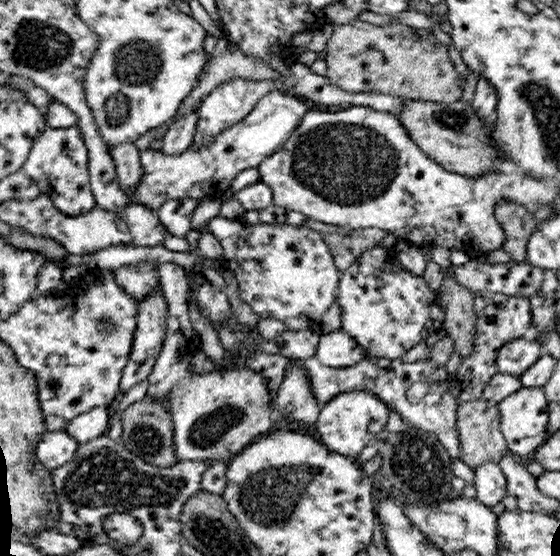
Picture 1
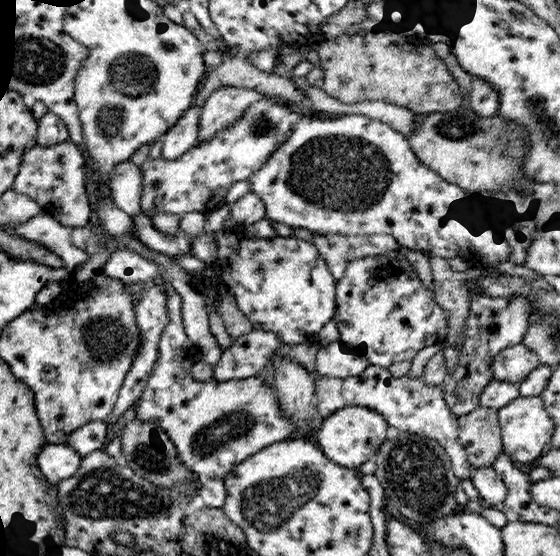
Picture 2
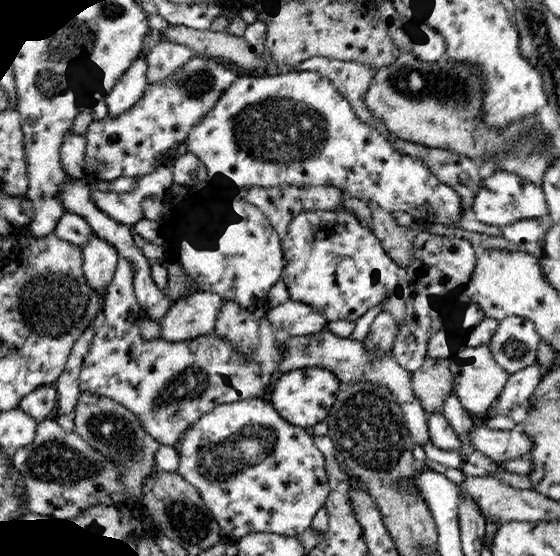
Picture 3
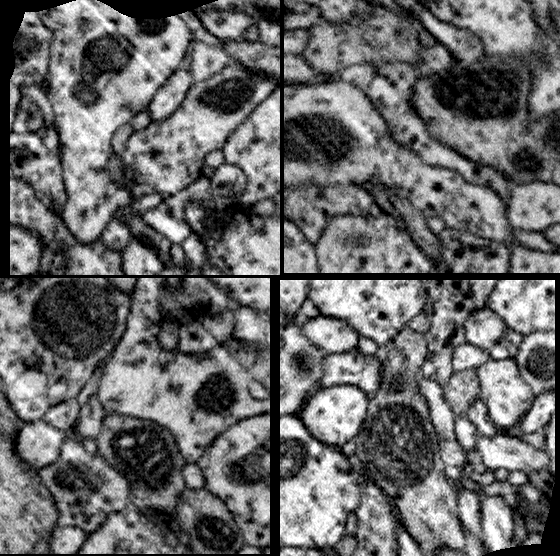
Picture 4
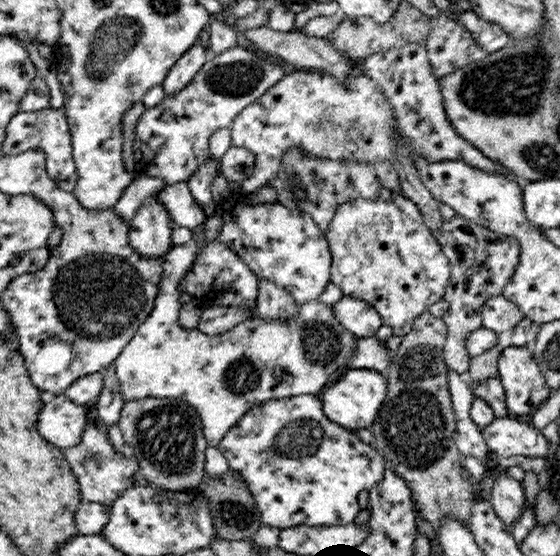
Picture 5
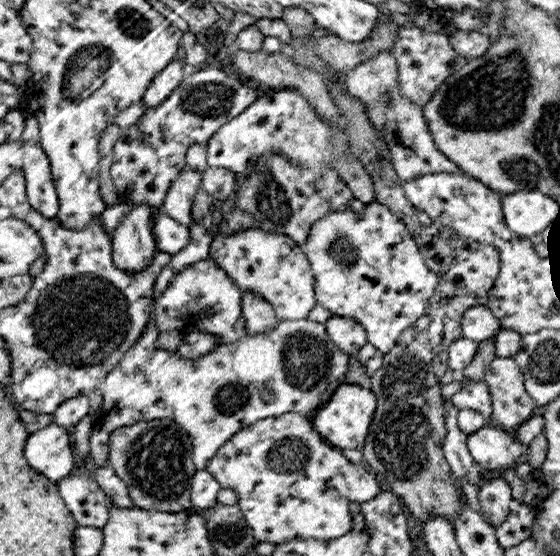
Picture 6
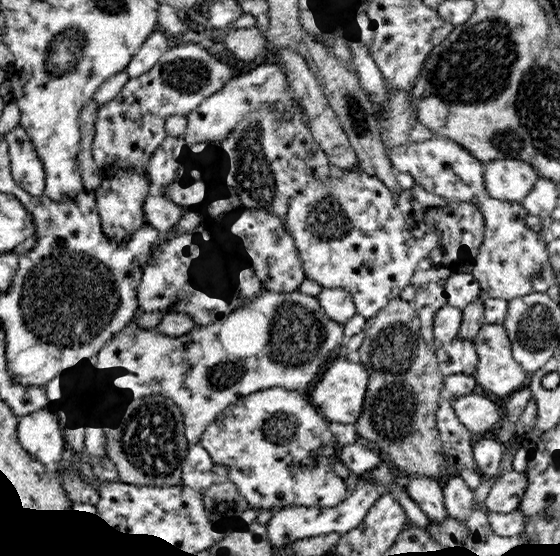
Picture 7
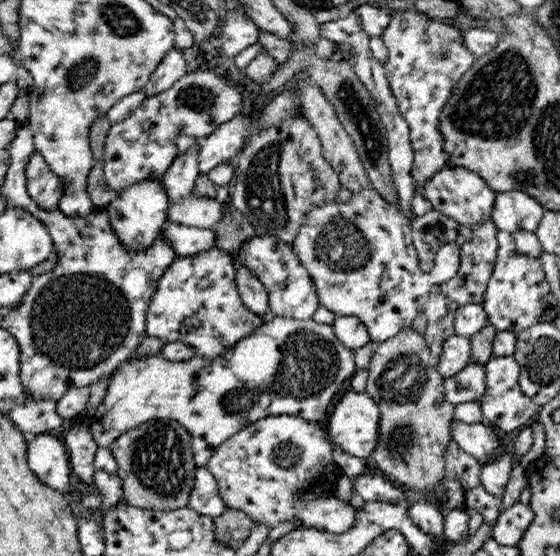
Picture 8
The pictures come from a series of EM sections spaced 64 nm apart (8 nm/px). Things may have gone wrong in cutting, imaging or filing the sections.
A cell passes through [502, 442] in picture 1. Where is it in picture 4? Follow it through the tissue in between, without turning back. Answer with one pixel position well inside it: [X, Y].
[463, 389]

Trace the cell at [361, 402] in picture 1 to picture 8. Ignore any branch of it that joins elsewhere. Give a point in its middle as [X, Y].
[354, 424]

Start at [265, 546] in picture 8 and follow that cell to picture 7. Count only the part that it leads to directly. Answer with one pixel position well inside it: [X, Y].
[247, 547]

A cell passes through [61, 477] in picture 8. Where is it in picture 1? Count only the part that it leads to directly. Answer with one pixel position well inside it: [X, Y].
[56, 449]

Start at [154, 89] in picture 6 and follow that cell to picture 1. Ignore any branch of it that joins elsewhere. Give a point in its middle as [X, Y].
[179, 137]

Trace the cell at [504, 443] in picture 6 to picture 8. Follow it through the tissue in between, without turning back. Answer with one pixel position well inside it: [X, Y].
[480, 442]

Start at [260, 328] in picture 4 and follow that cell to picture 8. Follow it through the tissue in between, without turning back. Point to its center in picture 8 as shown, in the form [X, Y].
[255, 295]

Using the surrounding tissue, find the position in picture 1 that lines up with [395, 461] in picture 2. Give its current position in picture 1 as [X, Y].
[396, 451]

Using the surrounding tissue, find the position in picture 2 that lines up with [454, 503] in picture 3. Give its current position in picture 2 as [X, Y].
[498, 550]

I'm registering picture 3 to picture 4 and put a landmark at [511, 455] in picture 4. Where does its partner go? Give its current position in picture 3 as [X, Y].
[482, 441]

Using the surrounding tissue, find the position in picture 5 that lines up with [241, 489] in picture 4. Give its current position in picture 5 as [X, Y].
[262, 471]

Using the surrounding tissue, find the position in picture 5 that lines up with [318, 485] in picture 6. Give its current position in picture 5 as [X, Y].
[328, 468]

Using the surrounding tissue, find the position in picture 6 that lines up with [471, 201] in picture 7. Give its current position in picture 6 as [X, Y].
[485, 233]

